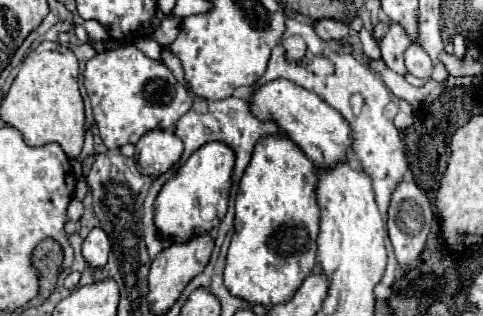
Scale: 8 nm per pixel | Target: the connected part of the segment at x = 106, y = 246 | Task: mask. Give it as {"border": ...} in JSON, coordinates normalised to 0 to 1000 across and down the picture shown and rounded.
{"border":[[[209,715],[193,722],[184,734],[184,747],[176,753],[176,766],[172,766],[172,810],[176,810],[176,823],[188,842],[217,842],[226,791],[230,791],[230,772],[226,772],[226,753],[213,734],[213,722]]]}

